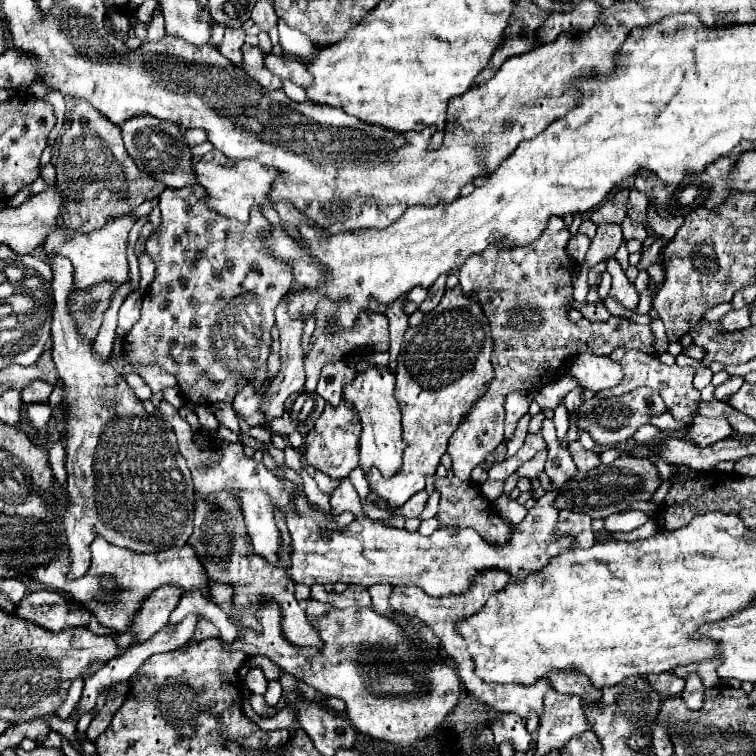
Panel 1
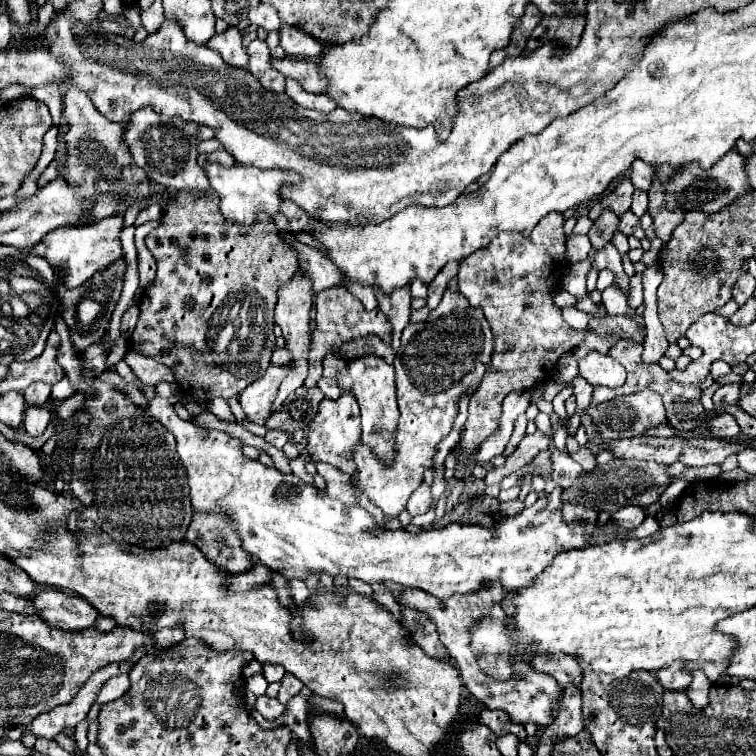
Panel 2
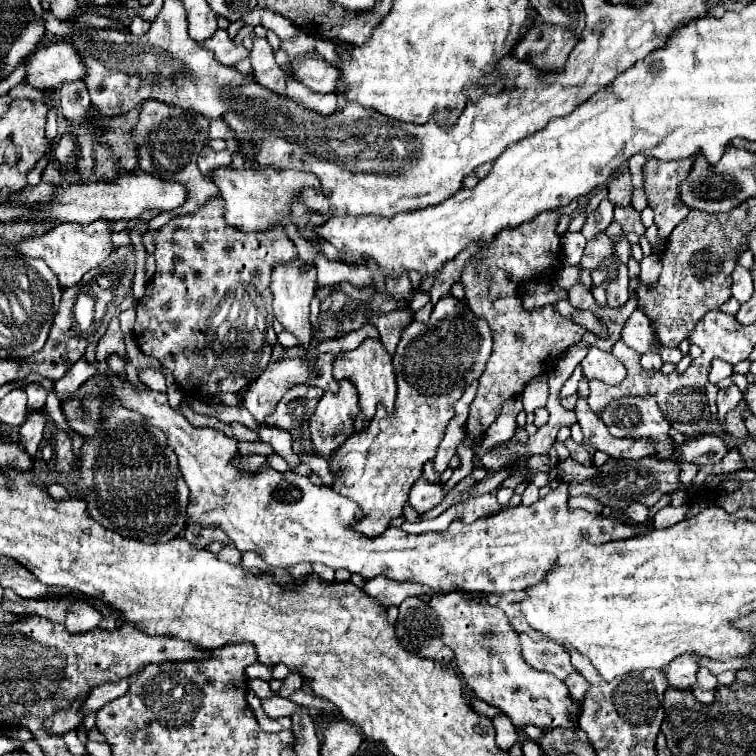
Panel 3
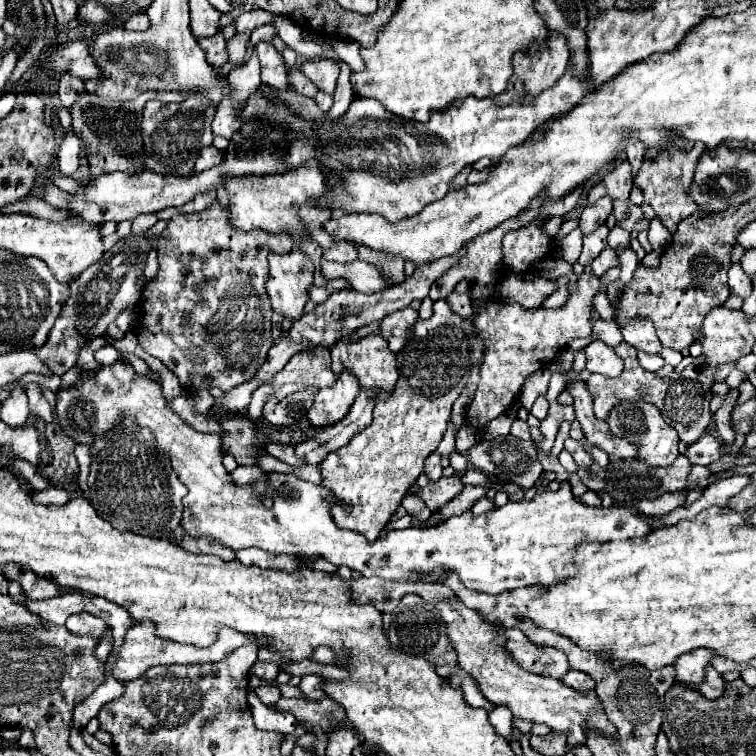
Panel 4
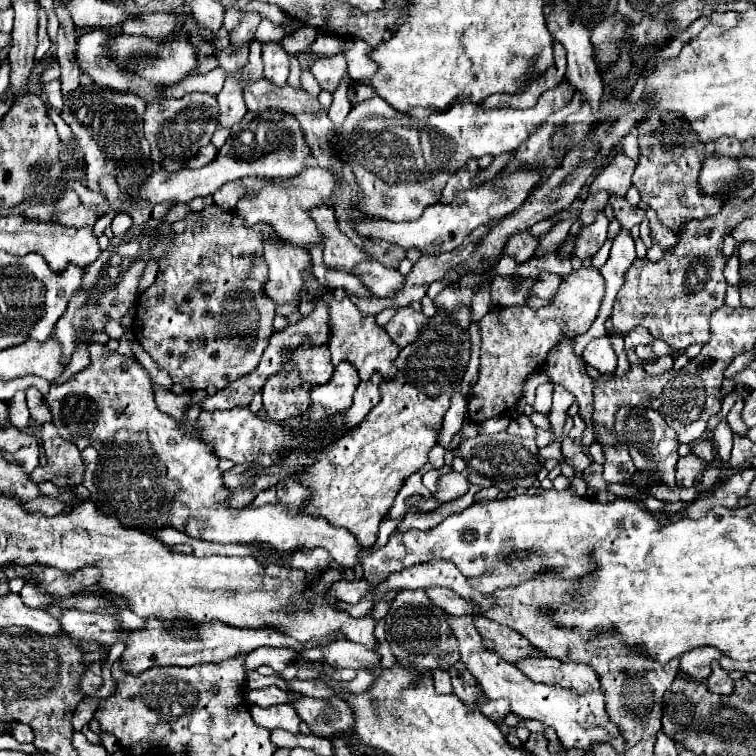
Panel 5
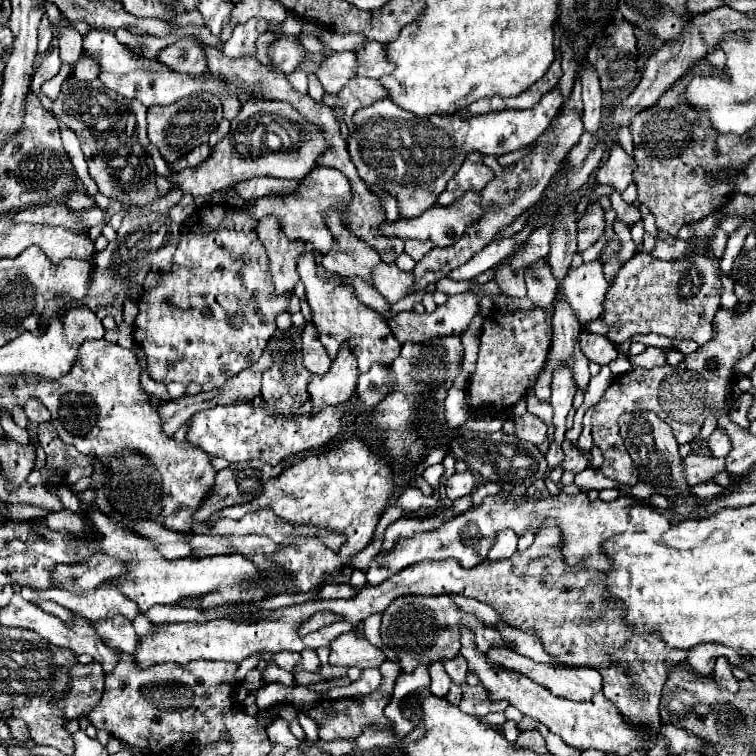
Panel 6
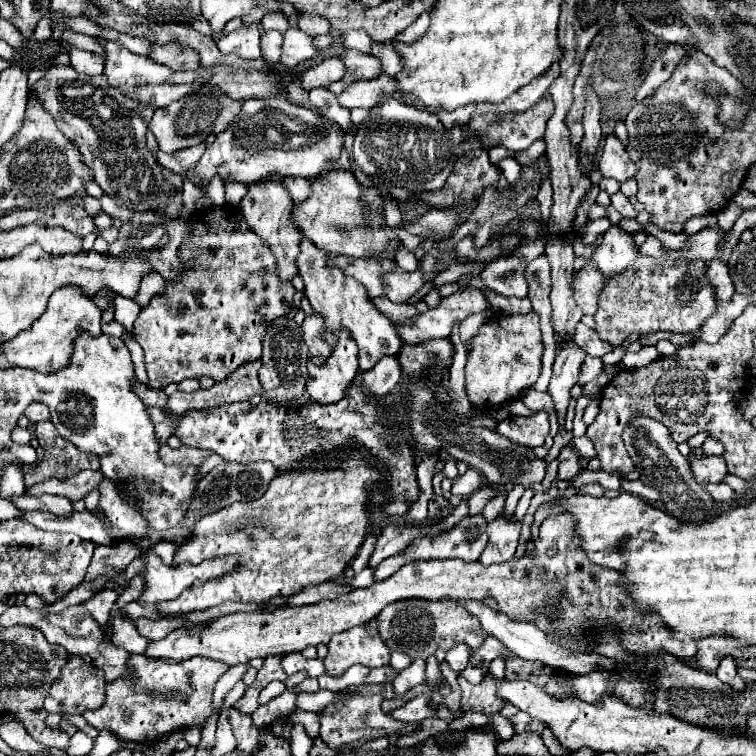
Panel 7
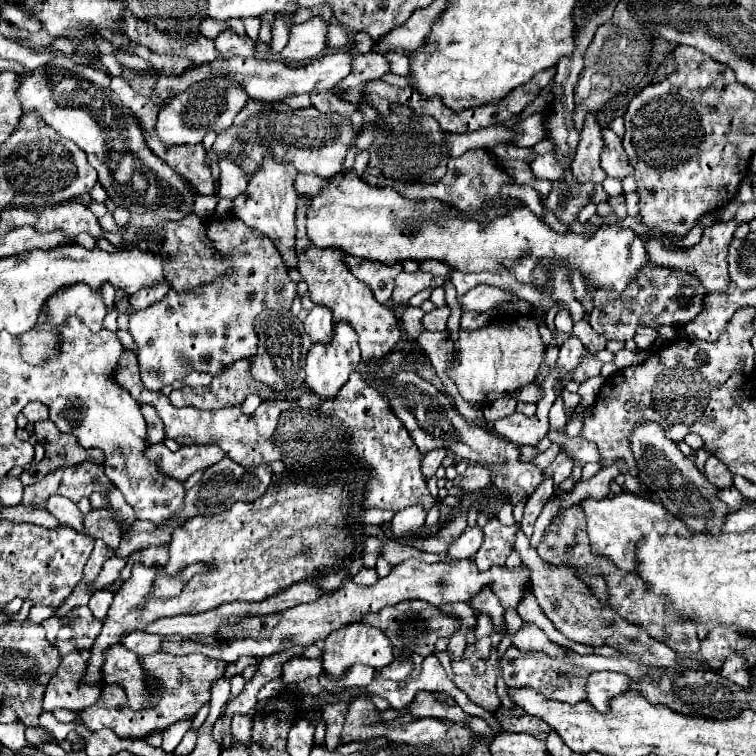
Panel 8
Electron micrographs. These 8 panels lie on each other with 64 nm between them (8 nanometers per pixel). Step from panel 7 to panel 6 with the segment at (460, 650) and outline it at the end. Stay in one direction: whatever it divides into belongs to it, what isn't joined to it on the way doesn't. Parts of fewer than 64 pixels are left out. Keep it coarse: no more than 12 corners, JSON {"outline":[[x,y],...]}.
{"outline":[[462,656],[446,660],[444,668],[454,684],[466,682],[468,666]]}

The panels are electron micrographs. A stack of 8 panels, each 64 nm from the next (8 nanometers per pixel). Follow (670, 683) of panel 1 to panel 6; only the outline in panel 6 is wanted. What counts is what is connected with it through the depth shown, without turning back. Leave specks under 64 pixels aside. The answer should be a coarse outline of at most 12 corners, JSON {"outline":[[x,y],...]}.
{"outline":[[698,644],[686,656],[686,664],[700,676],[710,676],[714,662],[726,656],[740,660],[730,648],[720,644]]}

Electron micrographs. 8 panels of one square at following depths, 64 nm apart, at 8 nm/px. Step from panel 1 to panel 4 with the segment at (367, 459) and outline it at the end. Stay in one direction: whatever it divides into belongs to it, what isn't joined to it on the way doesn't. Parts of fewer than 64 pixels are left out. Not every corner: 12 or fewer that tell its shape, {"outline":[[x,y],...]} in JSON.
{"outline":[[380,334],[344,336],[332,370],[350,370],[368,398],[392,394],[396,354]]}

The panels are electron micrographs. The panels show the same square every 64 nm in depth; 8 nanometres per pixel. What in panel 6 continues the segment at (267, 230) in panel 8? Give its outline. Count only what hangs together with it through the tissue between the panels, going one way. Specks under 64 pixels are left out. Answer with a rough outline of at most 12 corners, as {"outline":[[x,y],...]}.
{"outline":[[276,218],[258,222],[276,294],[294,292],[306,244],[288,240]]}

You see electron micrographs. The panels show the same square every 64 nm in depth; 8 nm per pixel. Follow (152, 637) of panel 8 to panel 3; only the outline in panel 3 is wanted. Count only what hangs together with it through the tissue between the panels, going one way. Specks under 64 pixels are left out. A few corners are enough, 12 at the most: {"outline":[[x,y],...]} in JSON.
{"outline":[[86,600],[66,610],[64,626],[80,634],[96,628],[102,614]]}

